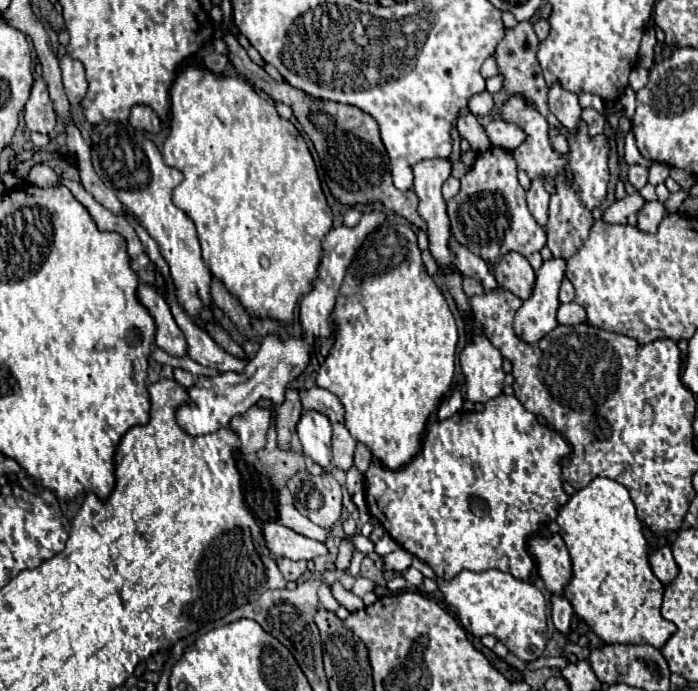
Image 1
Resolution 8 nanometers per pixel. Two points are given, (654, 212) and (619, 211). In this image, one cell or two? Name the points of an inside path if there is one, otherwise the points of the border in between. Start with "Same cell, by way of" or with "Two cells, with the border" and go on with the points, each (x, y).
Two cells, with the border (636, 226), (636, 214), (643, 208), (643, 205), (645, 205), (646, 202)

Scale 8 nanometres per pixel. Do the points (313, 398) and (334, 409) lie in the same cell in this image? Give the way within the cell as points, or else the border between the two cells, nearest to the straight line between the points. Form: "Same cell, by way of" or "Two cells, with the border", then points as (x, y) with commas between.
Same cell, by way of (335, 404)

